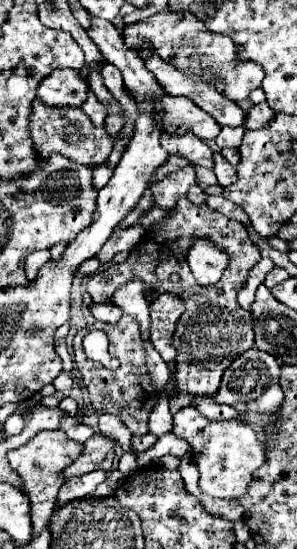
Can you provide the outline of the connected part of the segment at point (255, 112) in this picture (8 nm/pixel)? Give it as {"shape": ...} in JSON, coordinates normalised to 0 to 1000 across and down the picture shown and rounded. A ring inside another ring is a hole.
{"shape":[[[899,184],[865,188],[865,191],[852,191],[852,195],[838,199],[838,206],[832,206],[832,235],[879,235],[879,231],[892,231],[919,213],[926,213],[926,206],[919,206],[919,199],[906,199]]]}

